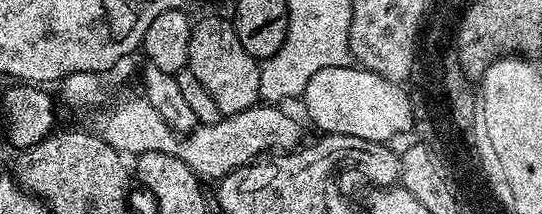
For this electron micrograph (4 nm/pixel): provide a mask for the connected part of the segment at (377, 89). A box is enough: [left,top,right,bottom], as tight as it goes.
[303,65,415,143]

